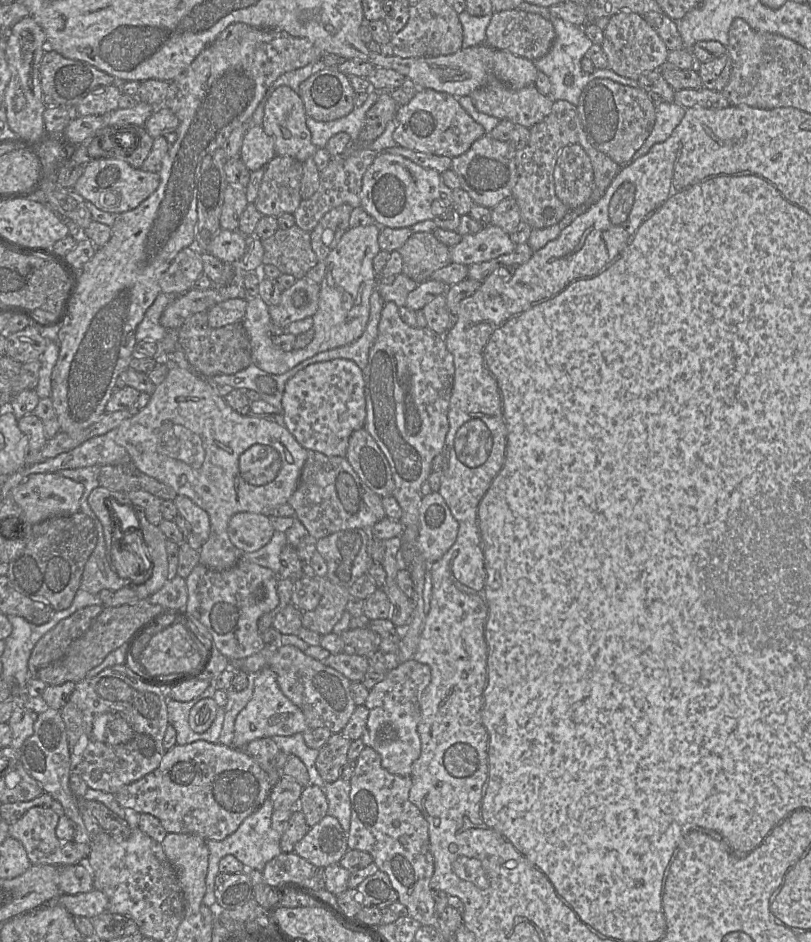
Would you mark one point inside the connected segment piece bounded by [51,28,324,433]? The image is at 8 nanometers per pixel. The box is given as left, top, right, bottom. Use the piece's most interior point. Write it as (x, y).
(219, 92)

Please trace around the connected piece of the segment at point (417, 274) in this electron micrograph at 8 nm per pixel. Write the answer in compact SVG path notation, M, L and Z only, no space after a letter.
M432 232L414 233L398 251L402 257L402 272L417 284L429 279L434 272L451 263L450 247L439 241Z

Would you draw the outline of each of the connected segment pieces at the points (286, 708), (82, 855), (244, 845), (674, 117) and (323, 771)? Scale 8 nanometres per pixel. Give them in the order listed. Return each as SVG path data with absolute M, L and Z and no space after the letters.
M264 668L254 674L252 697L235 721L233 747L244 750L247 744L253 740L274 736L292 736L296 733L304 733L307 729L303 712L283 694L275 673Z
M32 807L18 821L10 824L9 836L23 845L31 865L67 866L78 863L87 865L90 844L58 839L55 833L58 821L59 815L50 808Z
M268 798L261 807L241 823L234 833L224 840L206 840L209 849L209 861L206 875L206 893L202 902L214 913L214 919L217 919L217 911L219 909L219 904L216 902L214 894L215 878L220 873L219 862L224 856L232 855L236 857L246 867L246 870L258 870L262 872L270 860L282 853L280 848L281 835L271 826L273 811L272 801Z
M674 101L662 102L655 108L656 119L654 127L644 144L632 157L631 162L646 154L654 144L663 142L670 137L686 112L684 107Z
M333 733L328 741L319 749L316 768L326 783L341 778L341 772L348 762L348 749L351 740L340 733Z

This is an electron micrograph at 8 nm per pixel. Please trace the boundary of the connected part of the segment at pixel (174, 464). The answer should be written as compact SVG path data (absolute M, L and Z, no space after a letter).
M175 365L169 366L166 378L156 386L149 403L117 427L115 442L126 449L136 469L172 487L178 495L188 497L207 512L210 532L199 549L199 558L202 565L215 571L231 568L241 557L228 536L230 518L239 512L272 516L271 510L288 503L308 452L285 425L237 413L218 395L208 379Z

